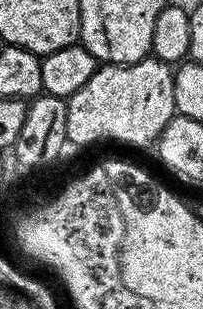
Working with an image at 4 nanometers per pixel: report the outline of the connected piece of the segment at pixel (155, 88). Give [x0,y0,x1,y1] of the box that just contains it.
[67,55,175,146]

